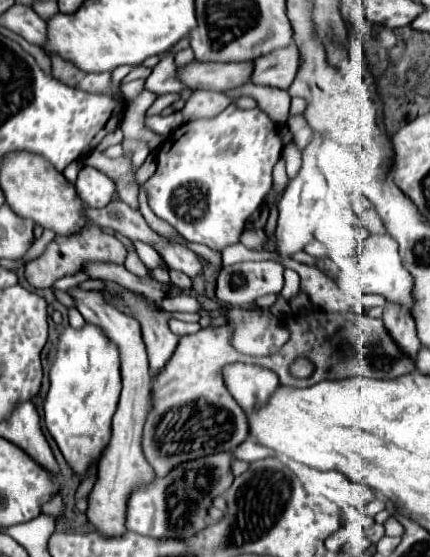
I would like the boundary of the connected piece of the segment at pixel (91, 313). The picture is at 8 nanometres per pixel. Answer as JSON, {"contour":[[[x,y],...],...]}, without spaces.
{"contour":[[[69,288],[69,296],[75,300],[75,308],[81,312],[81,316],[101,326],[107,336],[119,346],[121,350],[121,380],[123,380],[123,392],[117,406],[117,412],[113,416],[113,432],[111,440],[105,446],[101,460],[99,460],[99,476],[89,492],[87,498],[87,518],[103,536],[121,536],[125,534],[125,504],[129,494],[145,480],[153,480],[155,472],[147,464],[143,450],[141,450],[141,434],[143,434],[143,422],[147,414],[149,394],[151,394],[151,374],[149,374],[149,362],[145,352],[145,342],[141,336],[141,324],[133,316],[125,316],[117,308],[113,308],[101,292],[87,292],[81,288]]]}

